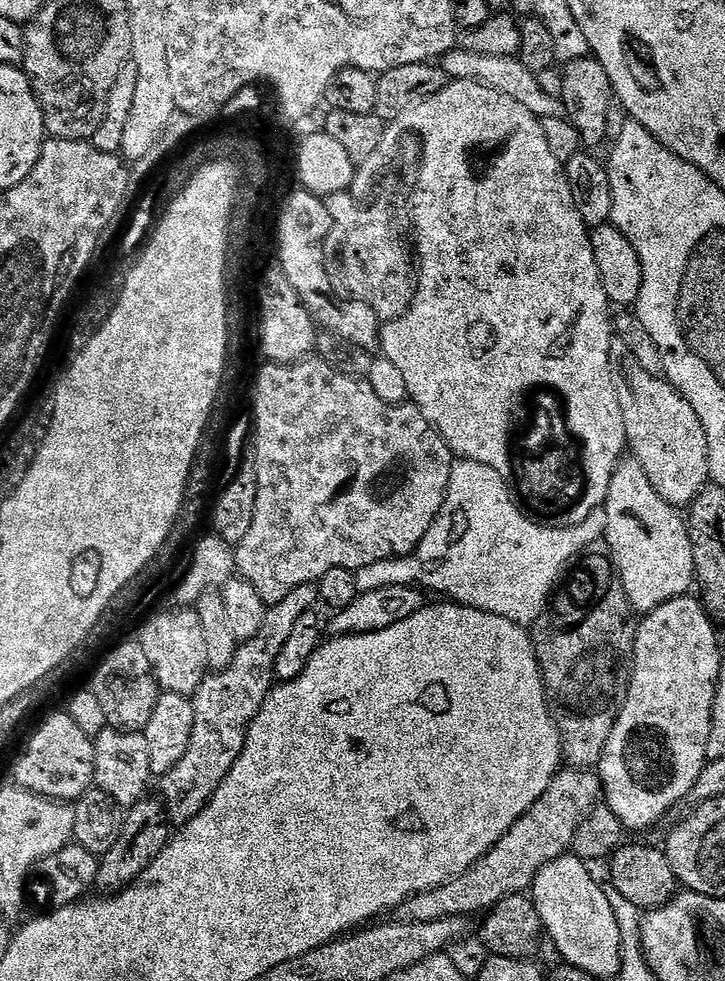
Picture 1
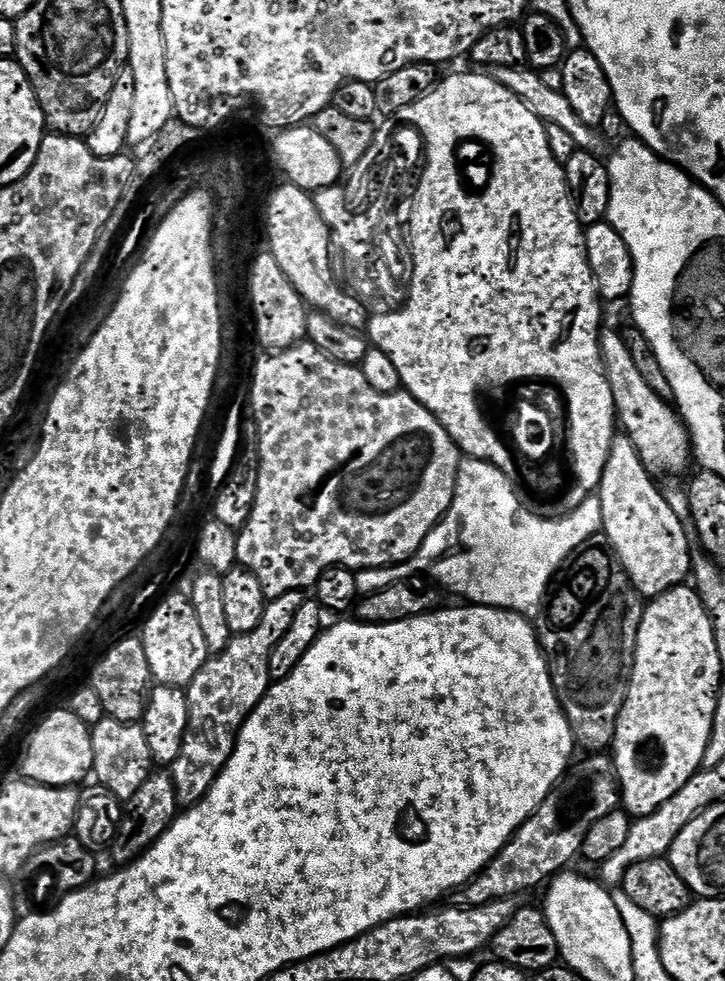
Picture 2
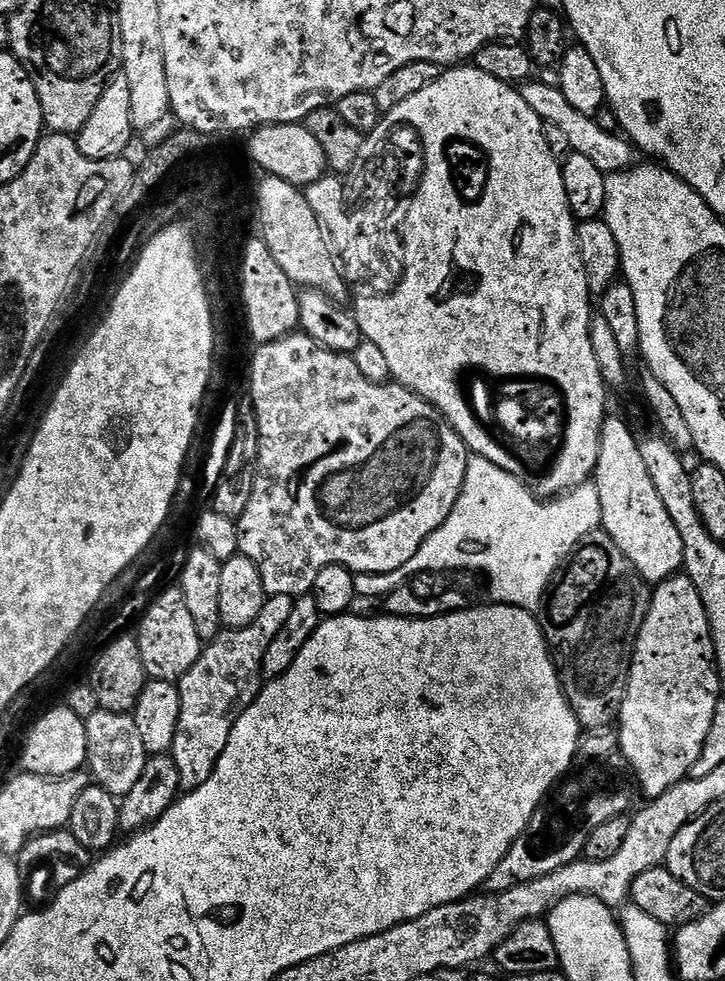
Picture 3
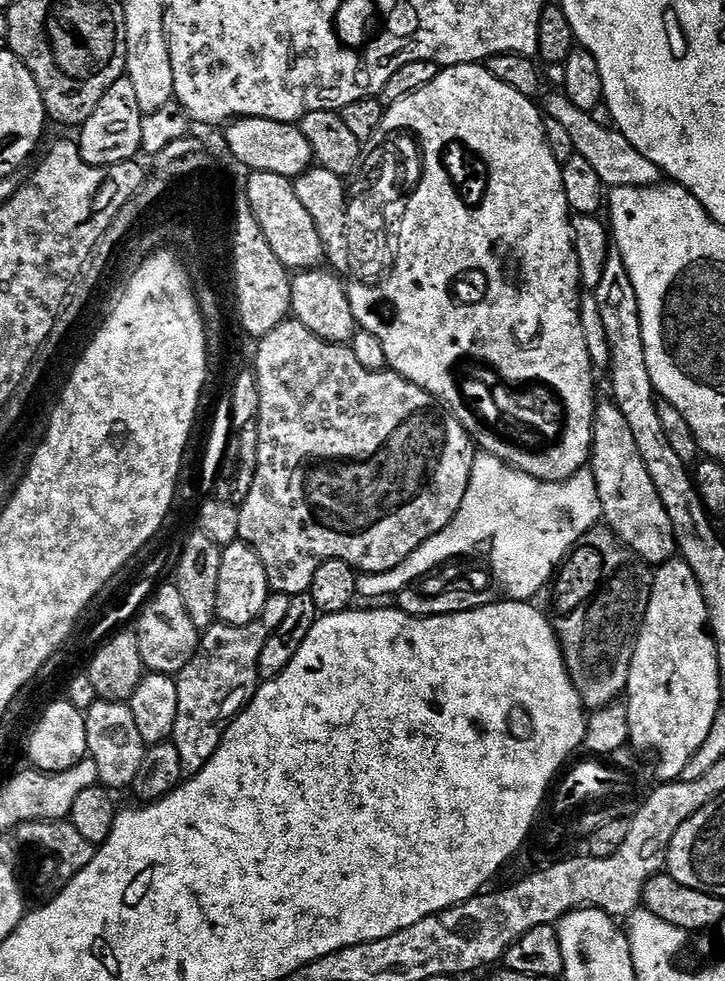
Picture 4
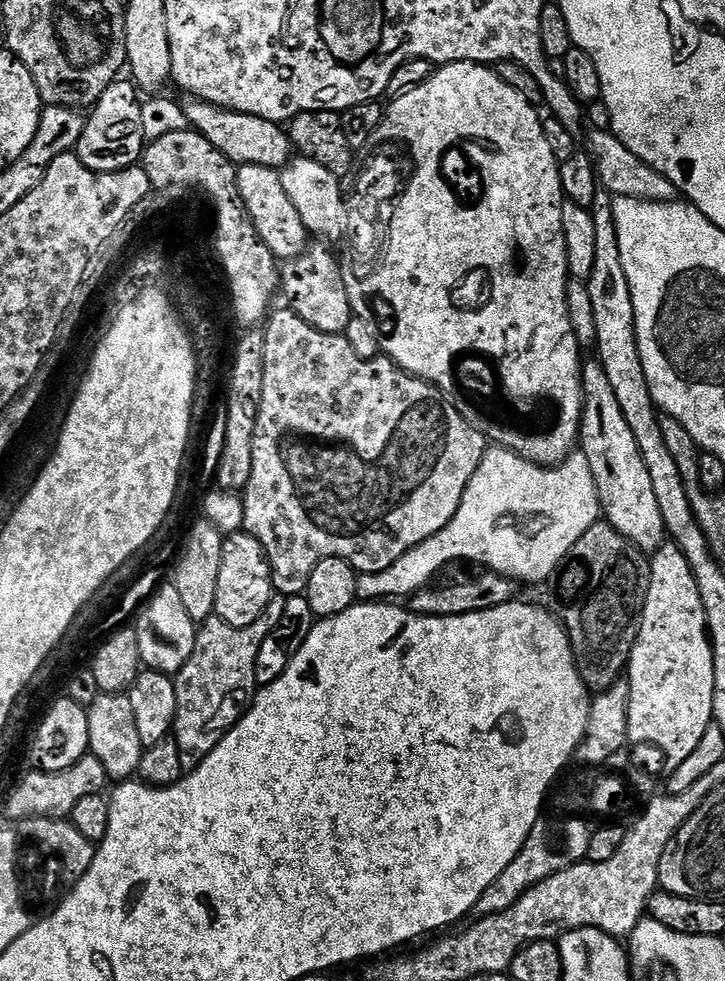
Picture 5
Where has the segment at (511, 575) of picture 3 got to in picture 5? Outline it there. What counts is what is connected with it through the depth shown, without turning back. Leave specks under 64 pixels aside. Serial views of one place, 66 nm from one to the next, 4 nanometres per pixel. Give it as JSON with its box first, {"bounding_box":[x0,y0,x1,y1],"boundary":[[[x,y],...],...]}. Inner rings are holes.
{"bounding_box":[356,446,601,602],"boundary":[[[488,446],[484,449],[482,462],[478,462],[478,470],[474,470],[474,478],[470,478],[470,486],[466,486],[466,494],[462,494],[462,506],[458,506],[458,510],[451,522],[442,530],[438,530],[438,534],[426,538],[426,542],[414,546],[414,550],[402,554],[402,558],[398,558],[398,562],[394,562],[394,566],[390,566],[381,572],[370,572],[361,575],[357,582],[356,595],[364,602],[380,602],[385,598],[396,598],[392,596],[411,597],[412,593],[417,592],[419,588],[426,588],[429,584],[433,583],[435,576],[432,575],[439,568],[444,568],[447,564],[454,563],[455,560],[472,560],[468,562],[476,566],[483,566],[485,569],[487,569],[486,567],[493,568],[498,575],[509,576],[512,580],[521,580],[524,584],[536,584],[539,580],[547,581],[556,573],[556,567],[566,558],[570,546],[574,546],[574,542],[578,542],[578,538],[582,538],[582,534],[586,534],[586,530],[590,530],[590,526],[594,526],[601,519],[601,516],[598,490],[594,486],[594,474],[590,474],[590,462],[586,462],[586,454],[584,452],[573,450],[562,463],[555,466],[541,466],[530,462],[526,458],[522,458],[518,454],[514,454],[509,448]]]}

